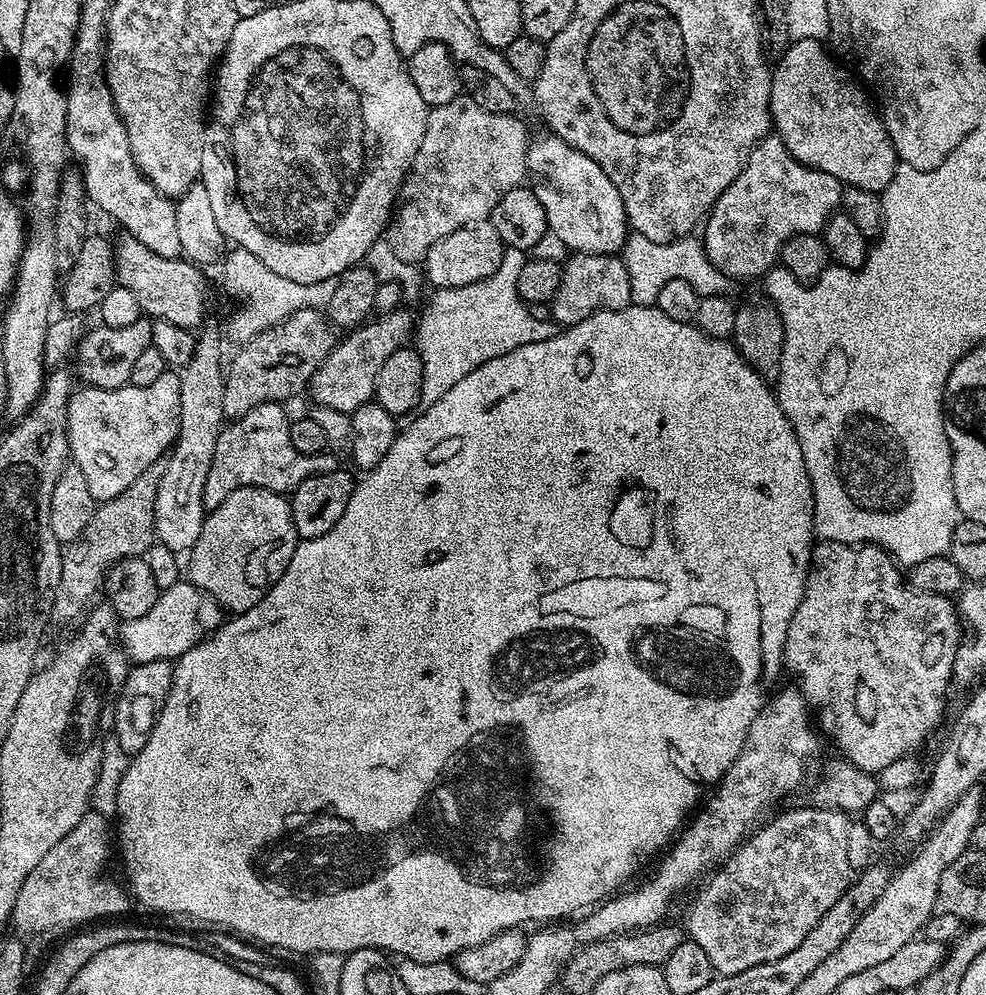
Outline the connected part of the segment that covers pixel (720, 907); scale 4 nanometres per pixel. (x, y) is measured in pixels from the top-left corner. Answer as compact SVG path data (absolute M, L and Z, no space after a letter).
M803 807L775 815L747 837L707 877L708 885L697 894L688 912L687 935L706 950L706 958L710 958L713 969L721 976L741 974L750 966L774 962L789 954L818 925L818 920L834 906L834 902L842 898L854 879L850 857L846 855L849 817L833 808Z

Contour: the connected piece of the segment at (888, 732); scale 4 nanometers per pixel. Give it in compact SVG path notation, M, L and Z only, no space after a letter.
M825 540L823 542L817 543L812 549L812 567L808 569L808 581L804 587L804 597L802 602L798 602L798 610L794 610L794 618L790 618L790 630L786 630L786 646L784 647L784 662L783 667L788 668L790 671L796 675L796 680L800 685L798 685L798 691L805 700L808 701L808 707L814 713L815 719L818 721L819 727L832 735L832 740L841 748L841 753L846 754L847 759L851 760L853 764L857 764L862 770L873 774L879 774L886 766L890 766L890 762L894 762L902 758L903 756L915 753L917 750L915 748L920 748L928 739L932 736L932 731L939 726L944 720L944 711L948 708L948 683L953 683L954 677L952 675L952 667L956 661L956 651L958 646L962 642L962 621L958 615L958 608L955 603L949 597L939 596L938 594L930 594L929 592L919 592L914 590L908 584L905 573L901 571L895 560L892 559L889 553L885 552L884 549L876 547L874 544L861 544L859 546L854 544L843 544L842 542L830 542Z

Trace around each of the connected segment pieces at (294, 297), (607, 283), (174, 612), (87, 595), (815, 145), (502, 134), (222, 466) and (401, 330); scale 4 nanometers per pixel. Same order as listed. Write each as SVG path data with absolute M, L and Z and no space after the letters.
M233 247L225 255L220 270L225 290L230 295L244 300L244 305L233 314L232 321L228 324L228 332L236 342L249 340L262 334L262 330L270 330L278 326L286 318L290 318L290 314L303 308L323 309L330 302L336 289L336 280L323 280L313 284L290 282L290 278L282 278L282 274L274 274L270 266L262 266L262 262L254 258L250 250L242 250L238 247Z
M578 252L569 255L564 260L560 269L560 285L554 294L554 298L550 301L552 319L560 326L577 324L586 318L590 318L590 314L595 312L613 312L614 310L629 307L631 304L630 274L626 274L623 259L616 254L607 256L606 254L590 254L589 252Z
M181 582L163 589L158 602L154 602L149 613L142 614L142 618L123 621L118 628L118 640L127 652L129 661L136 664L159 660L175 662L182 654L186 654L186 650L193 648L201 635L200 600L200 589L190 582Z
M163 459L156 460L146 471L138 474L138 478L134 478L134 482L130 482L130 486L126 486L118 498L103 501L97 507L94 518L90 518L86 530L82 530L80 537L61 551L60 584L56 587L52 603L52 620L55 623L68 624L76 619L79 621L93 603L92 595L101 591L109 568L116 561L126 560L130 556L143 557L152 547L157 539L155 498L164 466Z
M800 39L790 46L772 74L771 114L777 135L780 135L791 156L804 165L838 178L847 187L883 193L896 173L898 161L888 128L877 107L870 104L865 87L849 69L836 66L837 61L821 41Z
M466 94L437 108L428 109L422 146L418 146L412 169L404 177L392 219L386 229L390 250L394 250L402 262L419 265L438 238L446 238L446 234L454 234L454 230L462 230L471 224L485 223L491 217L494 206L498 206L498 198L525 183L530 135L518 117L516 114L494 114L482 110L482 106L478 106L478 102Z
M263 404L246 410L246 414L225 423L220 430L217 446L214 449L210 472L206 475L202 502L205 509L222 506L230 494L239 488L265 488L271 492L290 494L306 478L319 472L335 472L338 468L337 457L331 454L307 456L298 454L290 442L290 416L284 413L285 405Z
M398 307L393 312L379 315L371 322L351 329L347 333L348 340L341 339L337 343L321 368L312 376L312 381L308 383L307 391L312 392L319 407L351 414L365 407L375 397L378 370L382 370L386 358L390 358L394 350L405 347L413 335L414 316L411 316L406 308Z

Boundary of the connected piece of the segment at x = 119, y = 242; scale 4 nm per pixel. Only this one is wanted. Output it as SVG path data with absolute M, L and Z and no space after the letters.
M120 234L114 240L114 271L116 283L121 288L130 290L134 298L138 298L138 306L145 317L174 322L174 326L182 326L189 330L196 330L196 327L204 320L204 311L208 308L208 284L197 265L183 258L162 258L154 254L154 250L146 250L138 238L127 234Z

